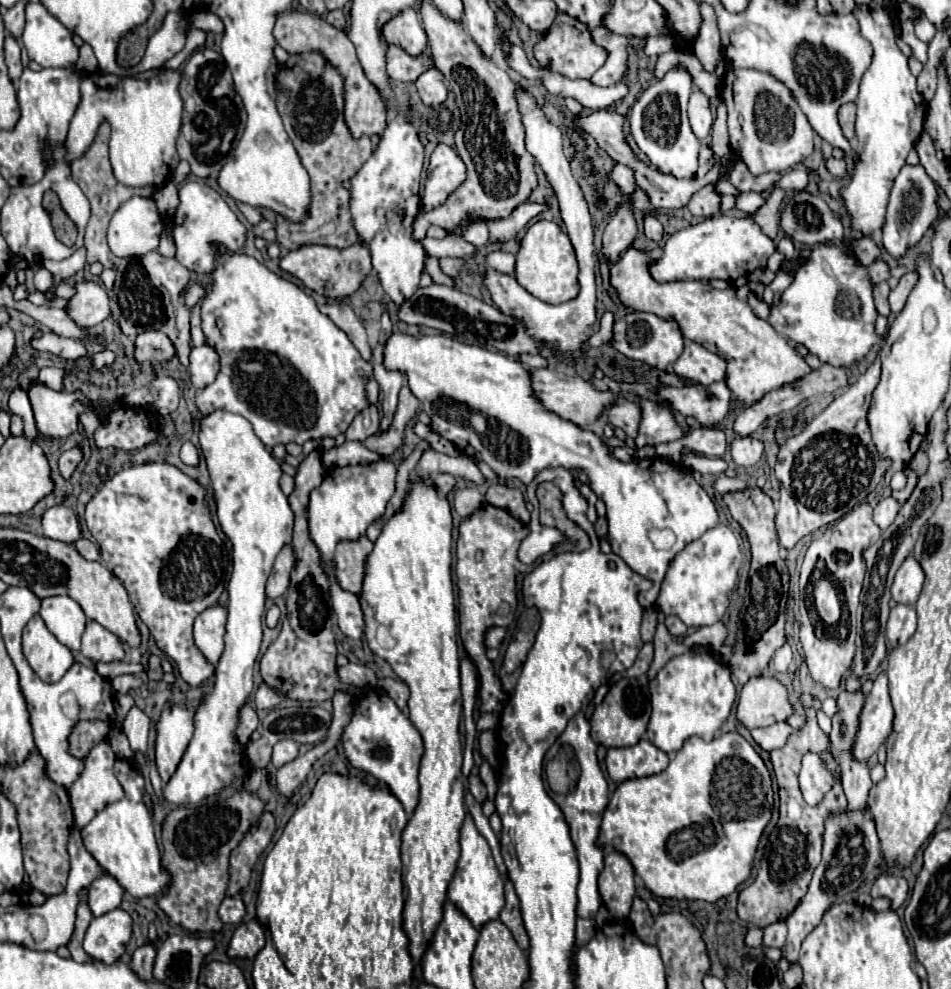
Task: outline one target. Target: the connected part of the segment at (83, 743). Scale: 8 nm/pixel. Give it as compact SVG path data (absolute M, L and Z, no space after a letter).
M82 720L76 724L74 732L70 734L70 754L78 758L86 758L88 752L106 740L110 726L100 720Z

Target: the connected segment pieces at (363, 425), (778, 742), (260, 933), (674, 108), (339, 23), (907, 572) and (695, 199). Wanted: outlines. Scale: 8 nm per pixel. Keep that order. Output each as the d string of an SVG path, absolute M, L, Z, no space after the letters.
M370 404L366 410L362 410L352 424L346 430L346 440L366 440L366 436L374 434L380 426L380 418L376 412L376 406Z
M778 722L774 726L766 726L766 728L754 728L750 730L752 738L756 740L756 744L760 744L764 750L776 750L782 748L788 740L790 734L794 734L796 730L788 724L788 722Z
M258 918L250 920L250 922L242 922L230 942L230 950L228 954L232 958L240 956L240 958L254 958L264 944L264 928L258 922Z
M674 68L670 70L662 80L652 84L644 94L636 100L636 104L630 108L628 120L630 120L630 132L638 144L638 148L648 156L648 160L664 174L672 174L674 178L692 178L698 170L698 150L700 150L700 140L694 136L688 124L686 116L686 104L692 94L692 78L684 68Z
M340 9L329 11L326 21L338 29L345 30L347 28L345 15Z
M910 556L896 572L896 578L892 584L892 600L896 604L914 606L920 596L922 582L924 582L924 572L920 564L914 560L914 556Z
M712 182L692 196L688 208L694 216L714 216L720 212L720 198L722 196L716 192L716 182Z

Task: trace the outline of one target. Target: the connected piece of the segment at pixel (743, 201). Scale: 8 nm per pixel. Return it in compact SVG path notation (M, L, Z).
M746 192L746 194L736 194L738 196L738 202L736 202L736 208L746 212L746 214L752 214L756 212L762 204L764 204L764 198L756 192Z

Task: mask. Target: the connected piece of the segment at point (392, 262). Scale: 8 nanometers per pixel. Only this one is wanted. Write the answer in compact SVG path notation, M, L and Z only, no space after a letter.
M392 112L386 120L384 132L380 134L376 150L350 178L350 214L354 230L358 232L360 242L370 248L374 270L394 304L400 304L406 296L410 296L410 292L414 292L414 288L418 288L426 260L422 242L412 236L412 224L420 214L418 184L422 158L424 148L410 118L400 112Z

